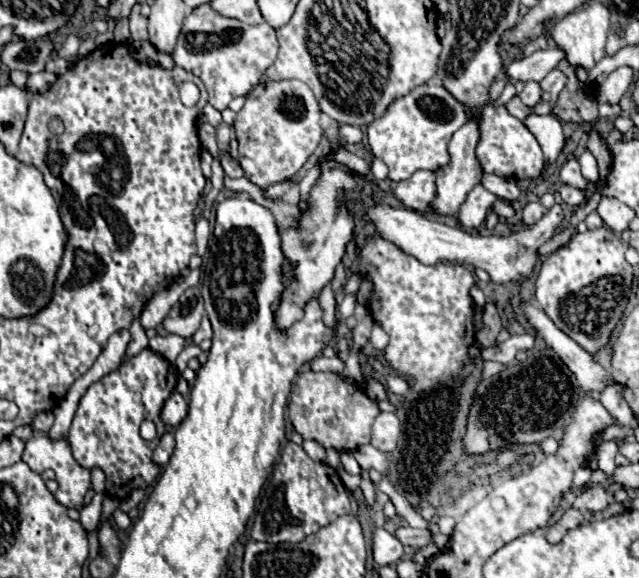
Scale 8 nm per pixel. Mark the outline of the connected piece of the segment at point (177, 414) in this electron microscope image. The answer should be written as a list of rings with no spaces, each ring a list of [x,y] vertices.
[[[174,391],[170,397],[168,397],[168,403],[164,403],[164,411],[162,411],[162,419],[164,423],[172,425],[172,427],[178,427],[188,415],[188,403],[186,399]]]

